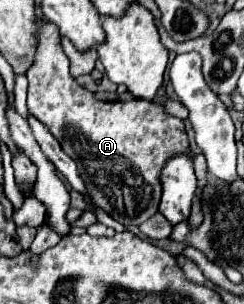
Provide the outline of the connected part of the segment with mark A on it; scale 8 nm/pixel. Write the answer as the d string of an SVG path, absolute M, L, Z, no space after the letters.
M37 18L35 24L37 24L35 60L27 70L29 112L51 130L51 134L63 146L65 154L75 158L79 176L83 178L93 202L99 208L103 208L107 214L111 214L117 222L125 226L139 226L159 210L159 198L161 198L159 170L163 166L163 160L175 152L189 152L189 142L183 122L179 118L165 114L161 104L149 100L139 100L139 98L133 98L129 102L95 100L93 94L81 88L75 82L75 78L69 74L69 58L65 56L59 44L59 26L43 18Z

